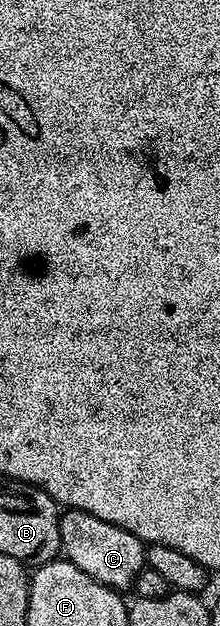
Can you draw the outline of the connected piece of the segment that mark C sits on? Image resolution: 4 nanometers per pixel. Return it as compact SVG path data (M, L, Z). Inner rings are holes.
M75 508L63 511L60 516L60 538L65 559L84 570L88 578L96 578L96 582L108 588L129 589L146 567L147 545L136 538L136 534L120 526L112 526L112 522L96 518L96 514L88 514Z

